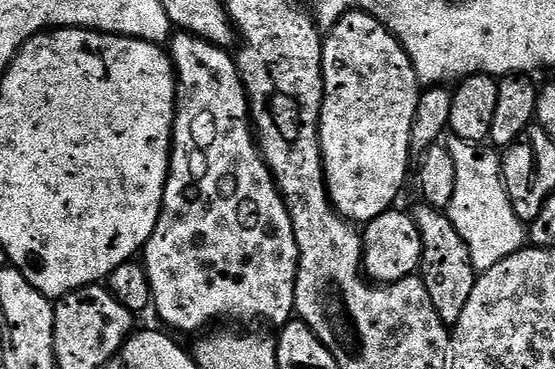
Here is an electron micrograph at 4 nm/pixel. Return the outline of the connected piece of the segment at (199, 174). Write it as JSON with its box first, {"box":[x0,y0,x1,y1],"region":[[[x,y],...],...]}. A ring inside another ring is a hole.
{"box":[142,31,300,334],"region":[[[177,31],[171,37],[170,55],[176,66],[176,82],[178,85],[178,99],[176,102],[176,121],[172,124],[172,161],[168,167],[168,181],[164,191],[164,208],[158,218],[158,226],[142,249],[142,263],[144,272],[148,275],[148,282],[152,285],[151,307],[156,308],[160,320],[169,329],[177,328],[180,332],[196,332],[200,334],[215,322],[219,316],[228,320],[241,320],[241,325],[248,326],[251,320],[265,320],[268,324],[283,326],[293,319],[296,310],[296,275],[300,265],[300,251],[296,241],[296,231],[284,204],[284,197],[280,194],[280,187],[272,176],[272,170],[258,147],[257,137],[254,135],[254,125],[250,119],[250,105],[244,83],[240,77],[240,68],[236,65],[233,53],[227,48],[219,48],[202,38],[192,36],[188,32]]]}

